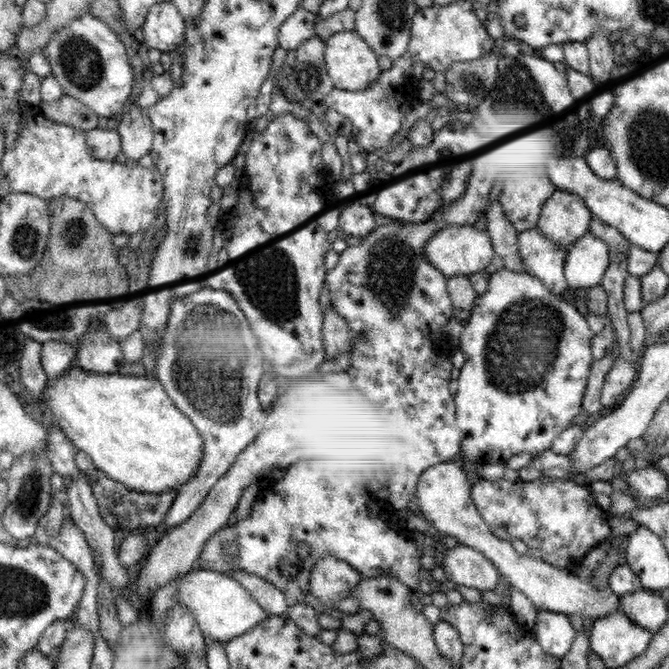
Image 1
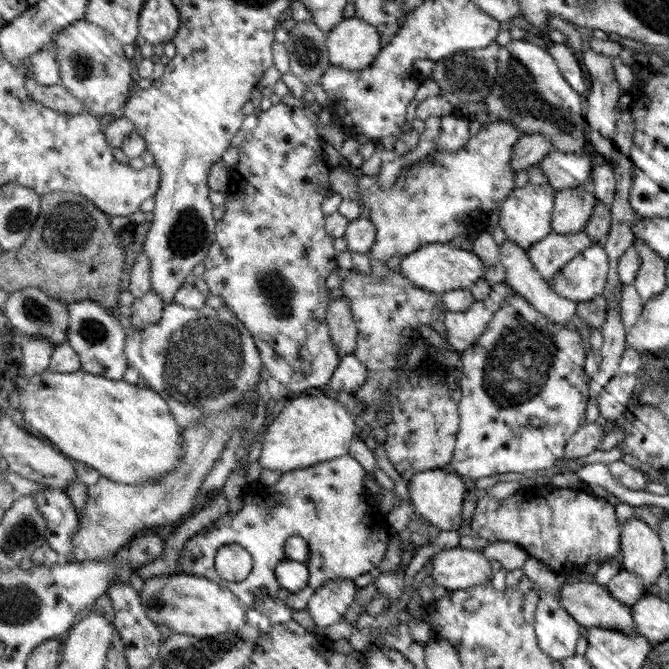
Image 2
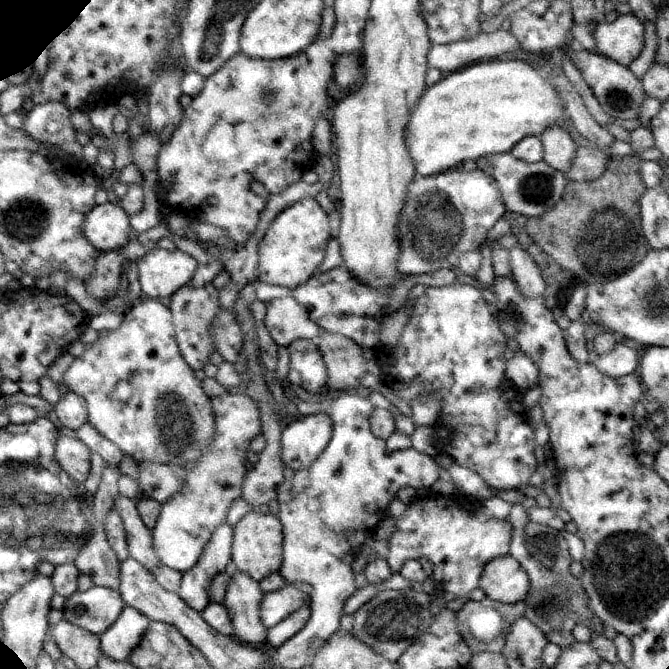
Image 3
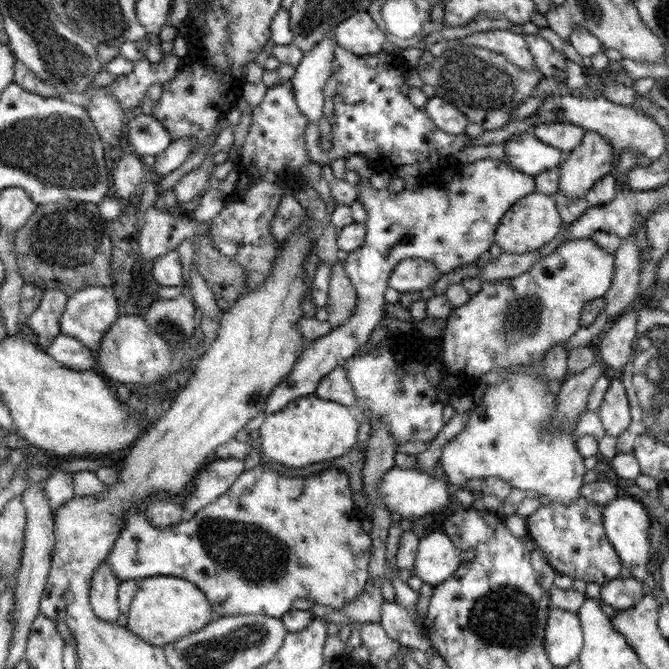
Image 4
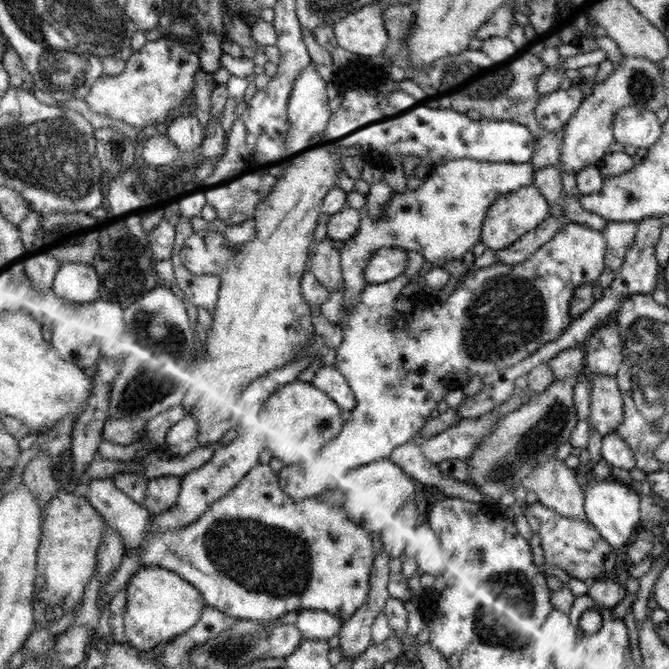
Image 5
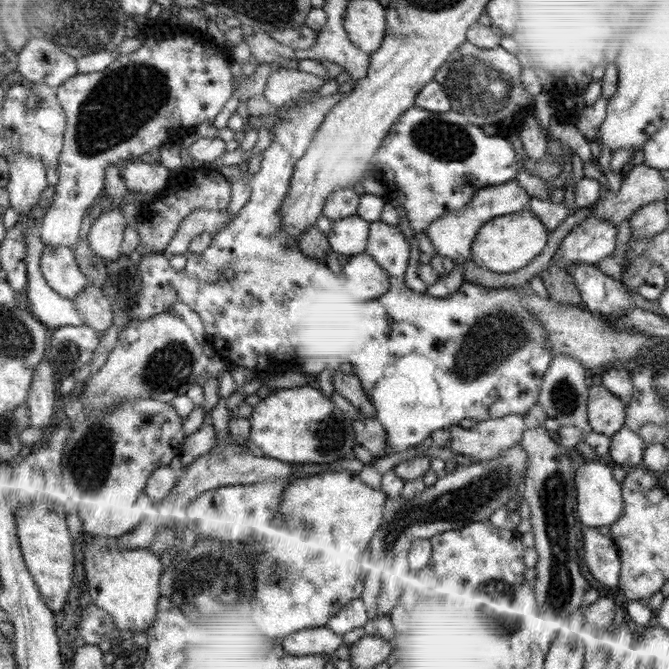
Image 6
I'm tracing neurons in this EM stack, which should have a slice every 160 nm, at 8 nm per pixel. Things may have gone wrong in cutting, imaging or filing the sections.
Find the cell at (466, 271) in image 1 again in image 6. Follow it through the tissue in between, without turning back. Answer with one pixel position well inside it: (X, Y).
(365, 281)

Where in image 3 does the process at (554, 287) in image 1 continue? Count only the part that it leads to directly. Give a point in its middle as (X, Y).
(193, 588)

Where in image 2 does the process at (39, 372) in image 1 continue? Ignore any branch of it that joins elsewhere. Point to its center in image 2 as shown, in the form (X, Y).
(38, 352)

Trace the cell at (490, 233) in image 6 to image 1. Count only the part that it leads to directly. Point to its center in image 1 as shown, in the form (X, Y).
(523, 193)

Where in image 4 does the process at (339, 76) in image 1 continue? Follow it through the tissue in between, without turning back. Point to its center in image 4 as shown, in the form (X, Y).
(357, 34)

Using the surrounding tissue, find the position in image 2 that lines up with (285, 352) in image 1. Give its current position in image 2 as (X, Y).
(289, 363)

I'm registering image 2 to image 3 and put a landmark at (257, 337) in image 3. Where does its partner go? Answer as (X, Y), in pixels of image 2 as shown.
(396, 382)

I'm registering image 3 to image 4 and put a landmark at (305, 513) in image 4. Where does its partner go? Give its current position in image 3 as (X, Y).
(244, 178)

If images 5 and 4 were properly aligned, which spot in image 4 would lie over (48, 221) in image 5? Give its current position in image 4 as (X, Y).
(48, 213)

